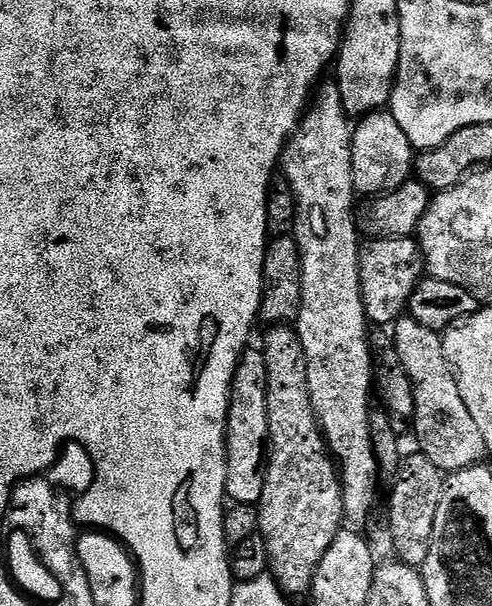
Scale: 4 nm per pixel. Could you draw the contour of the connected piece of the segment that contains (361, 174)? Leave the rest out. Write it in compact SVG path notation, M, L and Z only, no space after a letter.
M381 108L363 115L352 131L352 175L357 195L379 196L399 188L413 177L412 157L410 140L391 112Z

